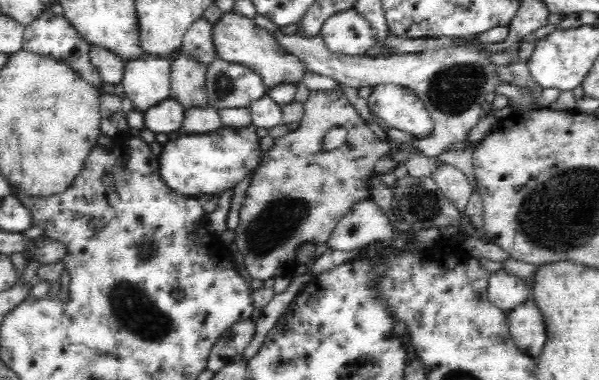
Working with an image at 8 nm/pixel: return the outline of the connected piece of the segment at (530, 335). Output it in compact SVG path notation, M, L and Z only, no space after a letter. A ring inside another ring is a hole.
M532 298L507 313L508 328L514 344L528 356L540 356L546 342L542 313Z

